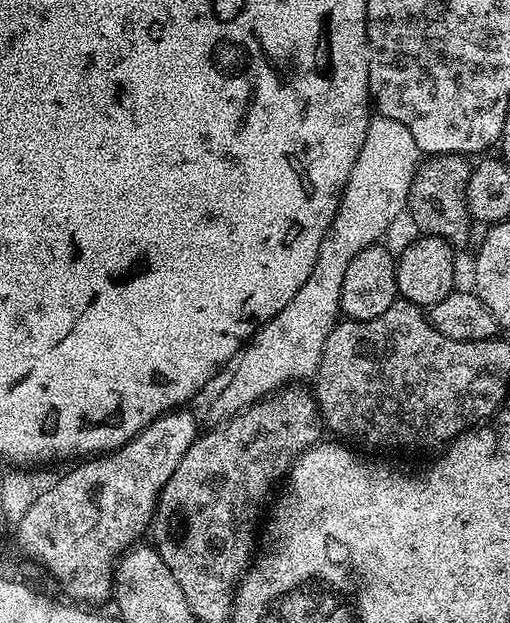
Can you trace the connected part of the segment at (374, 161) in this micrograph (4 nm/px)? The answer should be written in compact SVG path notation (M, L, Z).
M383 116L369 117L362 152L358 152L358 160L350 172L332 227L322 240L314 272L310 272L306 284L298 288L298 296L294 296L278 316L251 335L241 349L231 367L233 370L228 383L212 402L212 414L216 420L231 418L289 384L315 379L326 336L330 336L341 317L340 289L346 268L350 268L350 260L354 260L358 252L367 246L377 245L383 239L380 237L384 230L391 228L392 221L400 213L405 213L408 193L421 161L422 151L418 144L414 144L414 136L410 136L404 125Z

